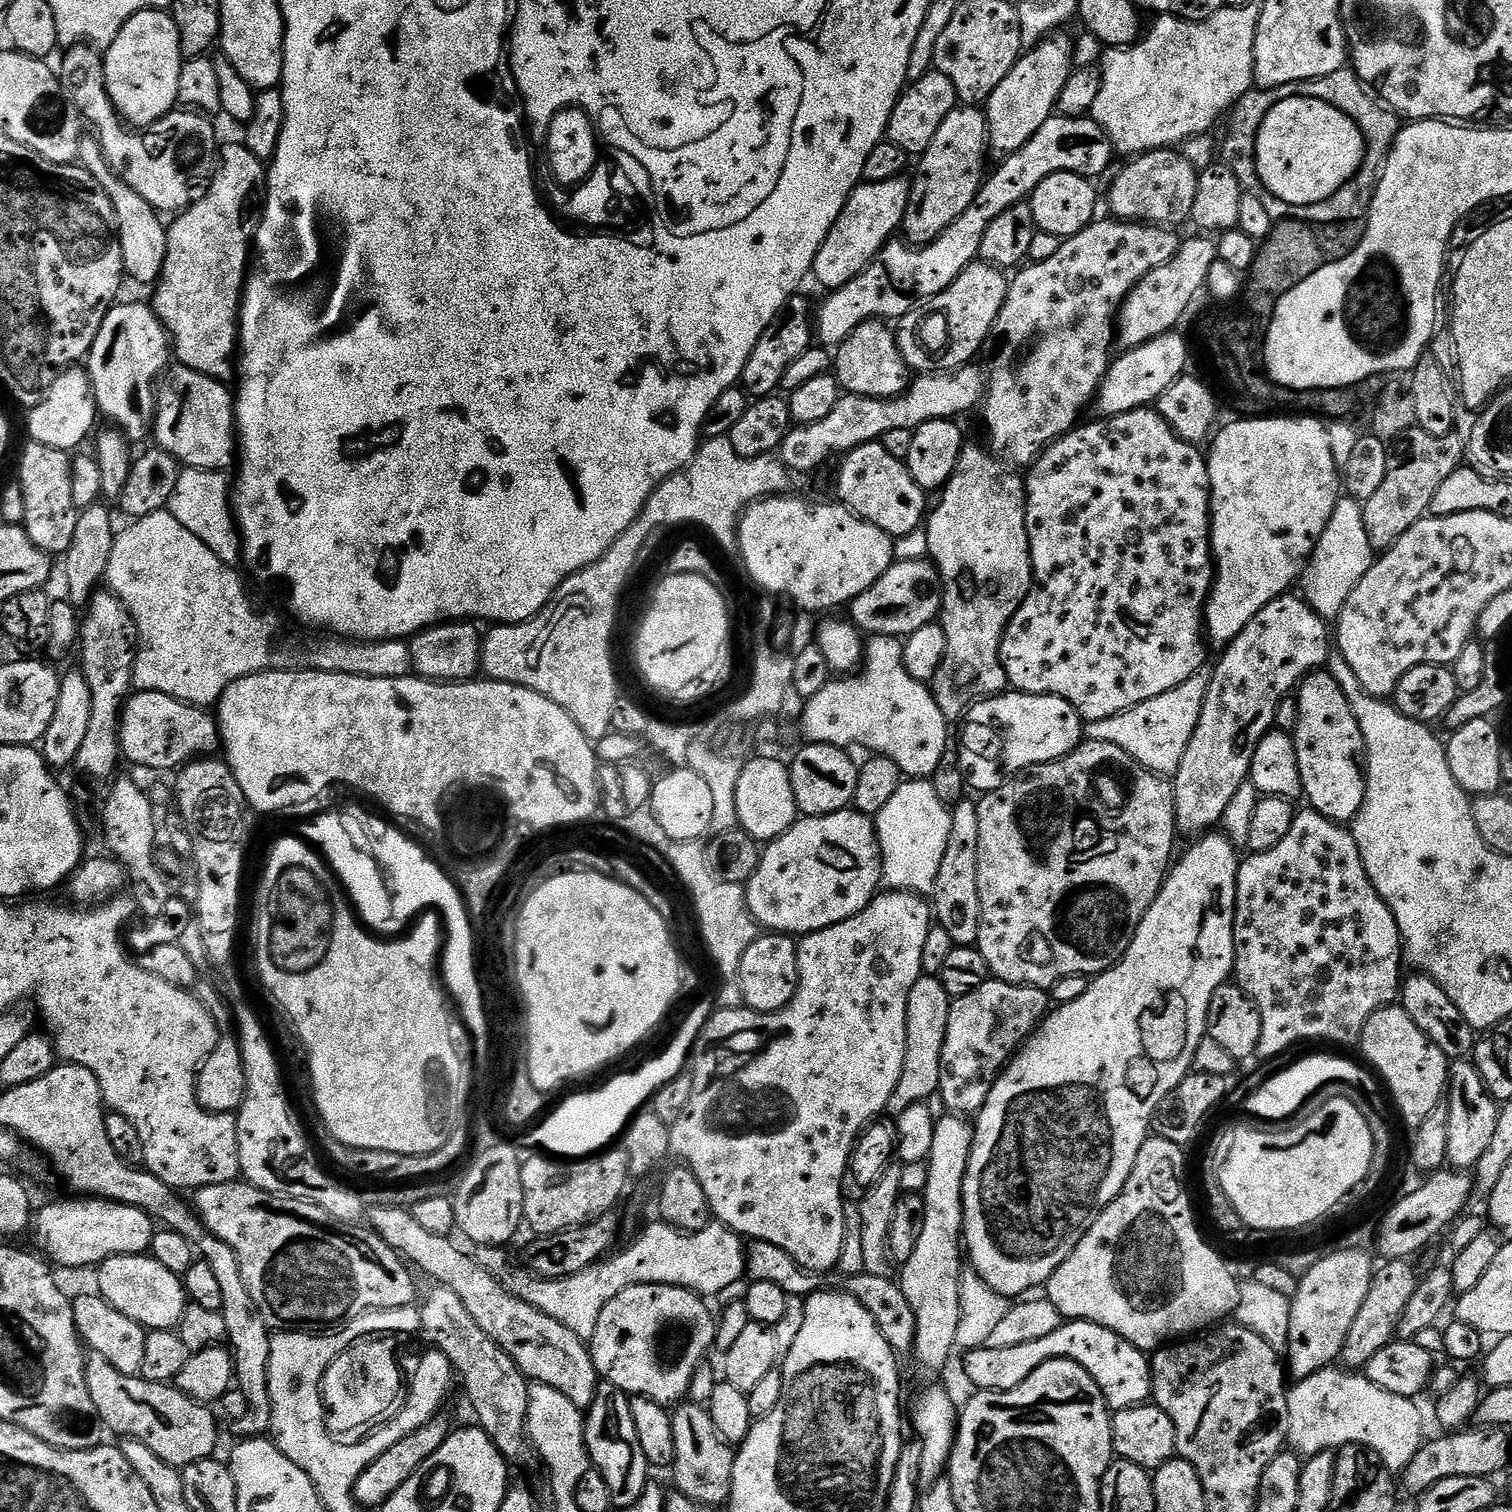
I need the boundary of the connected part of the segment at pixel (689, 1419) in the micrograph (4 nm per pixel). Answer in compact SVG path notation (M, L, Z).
M684 1402L672 1412L674 1426L674 1462L670 1475L676 1479L675 1491L686 1494L699 1504L705 1504L710 1510L727 1505L732 1493L732 1475L736 1452L733 1445L727 1443L718 1434L714 1418L710 1418L707 1407L703 1404Z

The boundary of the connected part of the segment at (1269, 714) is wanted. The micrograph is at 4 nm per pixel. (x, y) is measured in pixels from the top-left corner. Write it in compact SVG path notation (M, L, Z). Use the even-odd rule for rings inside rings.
M1285 594L1274 598L1223 649L1216 669L1211 669L1206 702L1202 702L1202 714L1198 718L1198 726L1194 726L1194 734L1190 738L1190 746L1186 746L1186 754L1182 754L1182 762L1174 777L1176 794L1176 831L1181 837L1199 838L1211 833L1212 828L1221 823L1230 806L1234 802L1234 794L1243 784L1249 783L1254 762L1254 750L1258 750L1258 742L1266 733L1273 731L1276 722L1276 707L1284 696L1291 696L1297 691L1301 680L1319 672L1329 663L1334 652L1334 640L1330 635L1329 621L1322 617L1308 604L1303 595Z

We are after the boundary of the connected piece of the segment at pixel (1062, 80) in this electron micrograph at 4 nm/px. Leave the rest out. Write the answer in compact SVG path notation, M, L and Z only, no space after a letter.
M1053 34L1034 48L1029 48L1017 60L1016 65L998 82L998 90L990 94L986 101L988 117L988 146L993 153L1000 152L1001 157L1022 150L1038 130L1054 115L1056 99L1066 86L1074 67L1072 61L1073 37Z

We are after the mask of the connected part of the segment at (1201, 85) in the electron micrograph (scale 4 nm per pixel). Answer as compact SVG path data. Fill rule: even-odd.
M1249 6L1246 8L1226 8L1218 9L1209 20L1182 20L1178 16L1161 15L1152 24L1152 29L1145 31L1141 39L1135 44L1129 44L1127 48L1110 48L1103 53L1102 63L1099 65L1102 74L1102 90L1098 94L1098 99L1094 101L1090 116L1091 119L1102 126L1102 130L1110 138L1113 149L1120 152L1124 158L1135 158L1146 152L1156 152L1160 148L1172 148L1183 145L1190 136L1211 133L1212 123L1223 117L1231 109L1232 105L1238 102L1242 94L1246 94L1254 86L1254 42L1256 41L1256 27L1260 17L1259 7Z

